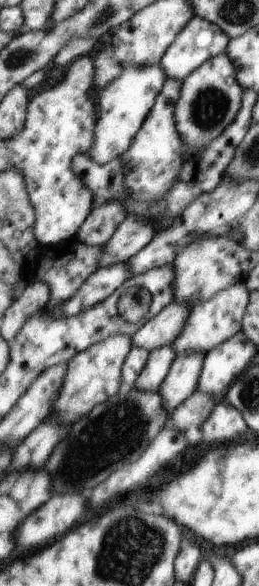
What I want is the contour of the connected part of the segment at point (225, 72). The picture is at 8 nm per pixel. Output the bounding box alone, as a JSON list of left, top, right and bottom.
[176,53,242,151]

